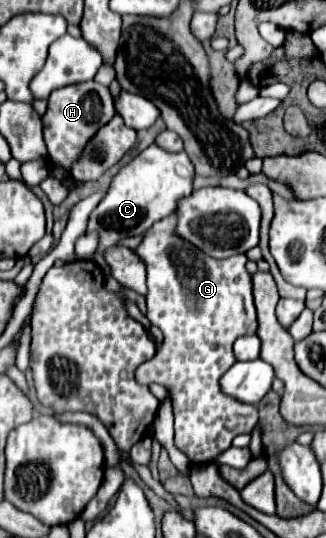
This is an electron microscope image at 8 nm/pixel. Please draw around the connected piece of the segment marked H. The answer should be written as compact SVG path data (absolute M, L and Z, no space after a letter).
M85 81L55 89L49 95L47 113L43 115L43 137L47 143L49 159L69 171L73 159L77 159L79 151L83 151L83 143L87 143L87 139L91 139L91 135L111 119L111 115L115 115L111 93L97 81Z

